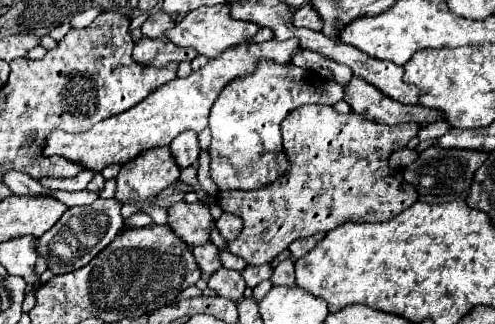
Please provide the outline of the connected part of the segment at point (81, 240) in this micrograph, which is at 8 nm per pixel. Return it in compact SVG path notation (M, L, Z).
M96 199L90 205L70 207L50 231L38 237L38 253L48 263L48 269L54 275L62 275L90 263L90 259L96 257L122 229L120 211L122 203L118 203L118 199Z

